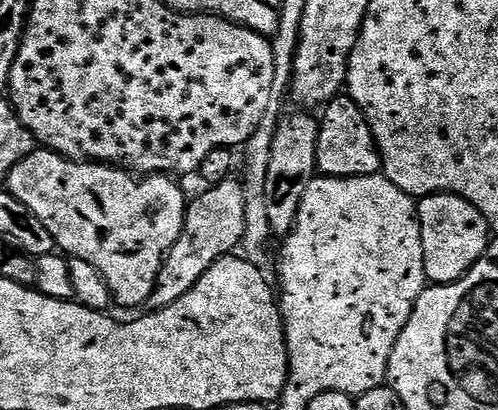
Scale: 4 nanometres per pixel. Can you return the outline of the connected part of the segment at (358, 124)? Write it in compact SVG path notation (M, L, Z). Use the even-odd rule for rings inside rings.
M337 95L319 114L320 134L316 144L316 168L326 177L365 177L381 172L380 149L363 111L347 95Z

